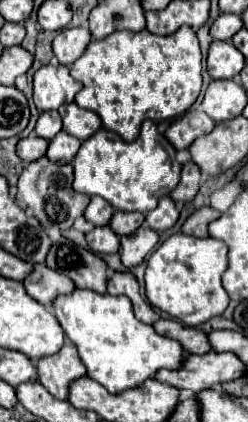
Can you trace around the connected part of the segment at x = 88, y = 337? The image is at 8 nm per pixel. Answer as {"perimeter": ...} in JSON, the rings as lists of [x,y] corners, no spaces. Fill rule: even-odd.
{"perimeter":[[[76,289],[72,295],[60,295],[52,301],[52,311],[66,337],[76,345],[88,377],[102,383],[110,393],[136,387],[162,367],[178,369],[184,349],[174,339],[158,335],[152,325],[140,323],[132,313],[132,303],[124,295],[102,295],[88,289]]]}

